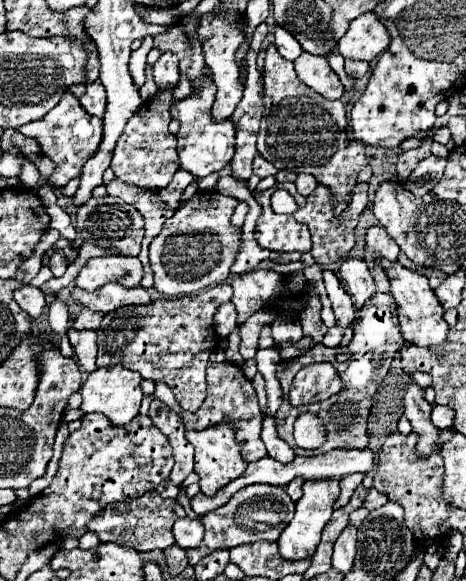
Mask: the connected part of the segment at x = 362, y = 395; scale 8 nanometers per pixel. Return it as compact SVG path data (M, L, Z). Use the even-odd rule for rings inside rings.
M379 224L371 226L367 230L367 236L365 236L365 262L367 262L369 272L371 272L371 276L375 280L375 296L371 296L371 300L367 300L367 304L361 310L357 310L359 316L353 322L353 340L351 340L351 344L341 346L341 354L349 354L349 360L345 360L345 362L333 360L333 366L339 372L339 378L343 382L341 392L331 396L325 402L315 402L315 404L307 404L307 406L291 406L291 402L285 398L283 406L275 414L275 424L277 424L279 436L299 456L313 456L313 454L321 454L321 452L327 452L327 450L333 450L333 448L365 448L367 442L369 442L367 418L369 418L369 412L371 412L371 406L373 406L373 396L375 396L381 380L389 372L393 356L405 344L405 340L401 336L399 320L397 320L395 298L391 296L391 284L387 280L385 268L379 264L375 254L381 254L381 258L389 260L389 262L397 262L397 256L399 256L399 246L387 236L387 232ZM303 412L317 414L321 418L321 422L325 424L325 430L327 430L325 444L321 448L317 448L317 450L301 450L301 448L295 446L293 422Z

